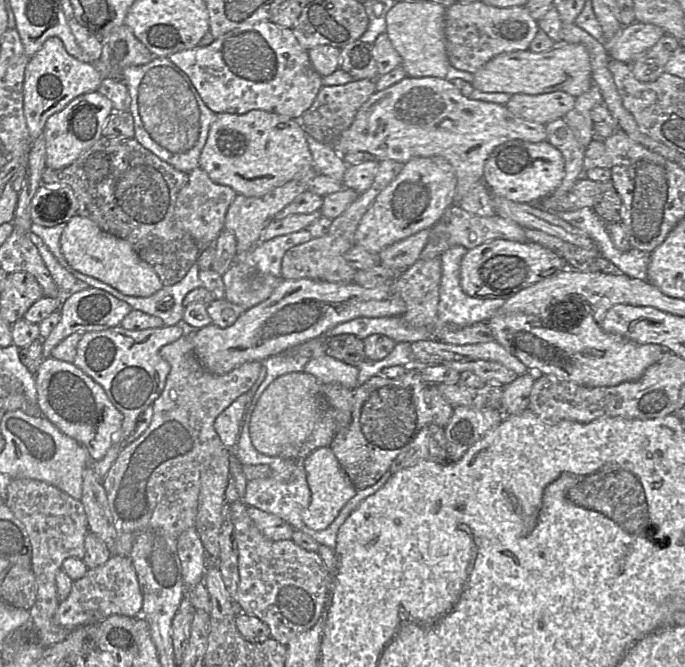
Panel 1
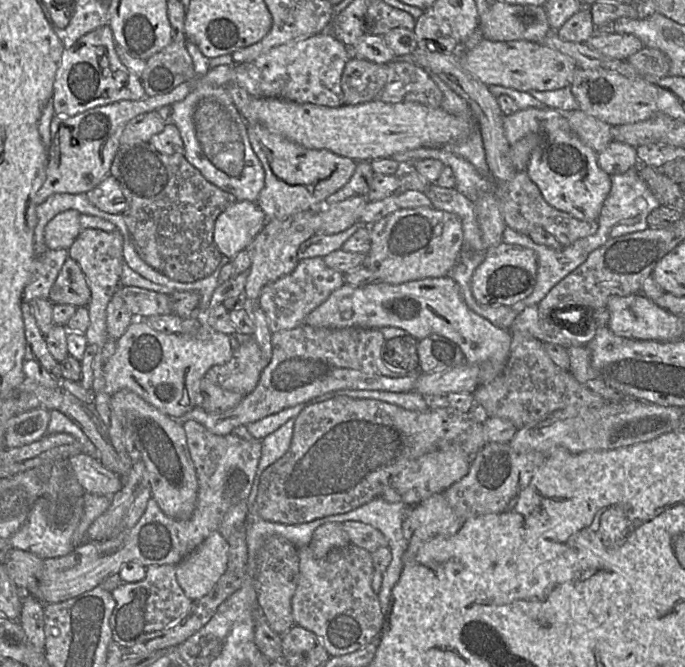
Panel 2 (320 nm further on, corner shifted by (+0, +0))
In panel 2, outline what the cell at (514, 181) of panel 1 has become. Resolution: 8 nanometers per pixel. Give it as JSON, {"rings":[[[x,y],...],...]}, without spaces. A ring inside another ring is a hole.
{"rings":[[[547,107],[526,108],[504,115],[503,127],[510,145],[531,133],[540,136],[540,143],[533,149],[525,171],[545,201],[576,219],[597,221],[611,191],[611,176],[599,167],[597,153],[571,131],[565,115]]]}

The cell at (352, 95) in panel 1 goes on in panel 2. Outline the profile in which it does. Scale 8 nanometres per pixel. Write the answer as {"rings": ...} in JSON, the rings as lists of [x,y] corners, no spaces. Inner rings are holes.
{"rings":[[[351,57],[341,75],[344,105],[374,101],[386,84],[387,74],[388,64]]]}

